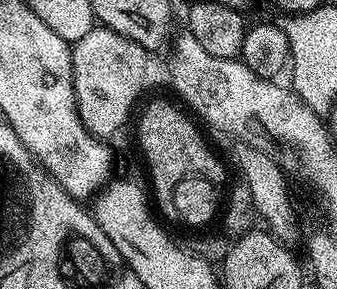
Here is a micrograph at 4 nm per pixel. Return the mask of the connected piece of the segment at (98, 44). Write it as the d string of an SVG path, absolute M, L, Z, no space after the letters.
M96 25L85 37L81 37L71 47L71 80L75 86L75 100L79 102L79 116L88 131L97 137L115 135L127 123L127 118L136 110L135 102L143 91L143 78L147 75L148 52L129 37L109 27Z

